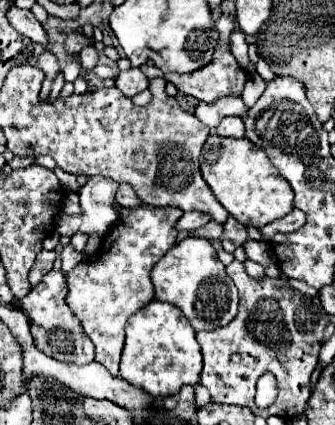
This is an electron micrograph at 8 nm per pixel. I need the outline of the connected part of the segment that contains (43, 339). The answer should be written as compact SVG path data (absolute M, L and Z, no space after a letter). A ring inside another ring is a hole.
M52 269L50 273L44 275L44 279L26 297L16 301L16 305L30 317L30 323L32 323L30 333L34 337L34 345L42 353L46 353L48 357L54 357L58 361L86 365L86 363L94 361L94 343L82 331L82 325L78 323L78 319L74 319L74 313L70 311L70 307L66 303L66 295L68 295L68 285L66 285L64 273ZM62 337L66 343L70 343L68 351L62 351Z

